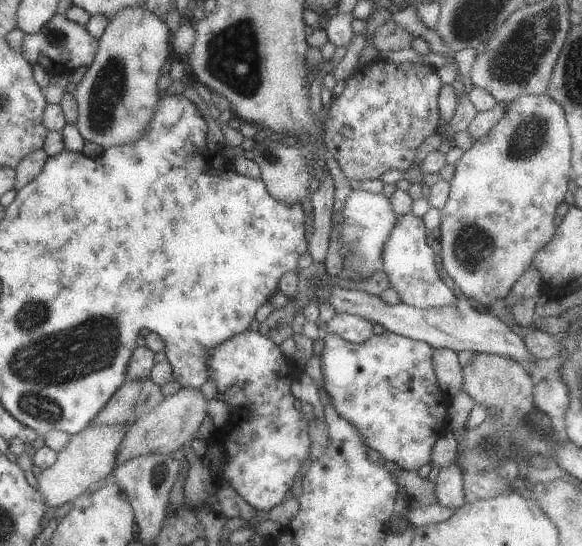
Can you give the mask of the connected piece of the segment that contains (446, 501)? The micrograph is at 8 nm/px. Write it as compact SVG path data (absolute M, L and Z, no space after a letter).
M451 462L449 466L441 468L435 482L433 482L433 492L435 492L435 498L440 506L446 508L462 508L466 504L463 482L459 466L457 462Z

